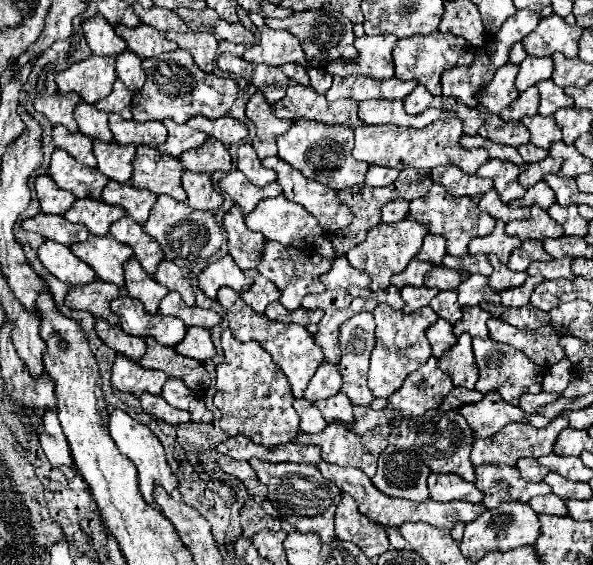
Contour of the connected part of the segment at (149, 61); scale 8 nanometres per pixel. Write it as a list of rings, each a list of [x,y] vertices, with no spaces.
[[[175,50],[159,54],[155,58],[143,58],[143,70],[147,74],[145,86],[133,94],[131,104],[133,120],[137,122],[171,118],[177,124],[185,124],[191,116],[197,114],[213,120],[227,114],[237,98],[237,82],[233,78],[221,78],[213,72],[207,74],[199,70],[187,50]]]

